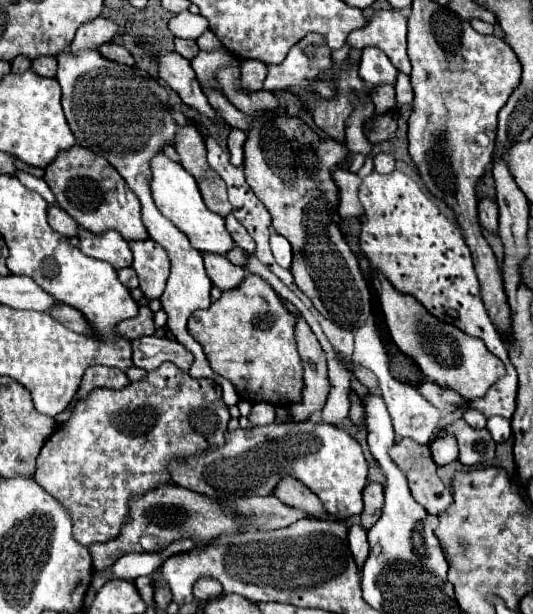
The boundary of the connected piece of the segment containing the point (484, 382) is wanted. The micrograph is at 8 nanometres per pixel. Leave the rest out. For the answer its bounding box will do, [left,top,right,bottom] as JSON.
[379,276,507,402]

